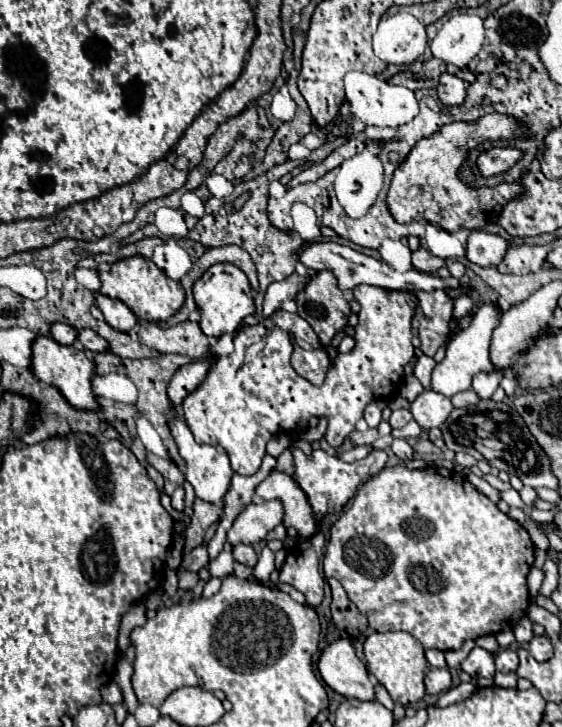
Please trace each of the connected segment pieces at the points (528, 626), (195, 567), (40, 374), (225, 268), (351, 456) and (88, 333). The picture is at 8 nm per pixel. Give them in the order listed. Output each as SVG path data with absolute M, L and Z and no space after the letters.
M527 614L518 622L518 625L516 624L516 626L514 626L513 632L516 641L519 643L529 642L535 636L533 623L528 618Z
M200 544L200 546L196 546L188 556L186 556L186 560L184 560L184 566L188 568L188 570L192 570L192 572L198 572L198 570L202 570L206 564L208 564L208 546L206 544Z
M40 336L36 338L34 346L32 346L32 372L38 380L58 388L60 392L70 390L70 394L62 394L66 398L66 402L76 408L76 410L98 410L100 404L96 400L96 394L92 390L92 378L96 374L96 366L94 362L90 362L84 354L84 350L74 348L74 346L62 346L56 344L56 340L52 340L50 336Z
M214 264L196 284L194 284L194 300L200 310L200 330L206 336L222 336L226 332L234 332L242 320L254 314L252 288L248 284L246 274L234 264Z
M356 446L356 448L348 450L348 452L342 452L340 458L342 458L342 460L348 460L348 462L352 462L352 460L362 460L364 456L370 454L370 450L372 450L372 446Z
M90 328L80 330L78 340L84 350L92 350L92 352L106 352L108 350L108 344L104 344L104 340L100 340L100 336L96 336L96 332L92 332Z

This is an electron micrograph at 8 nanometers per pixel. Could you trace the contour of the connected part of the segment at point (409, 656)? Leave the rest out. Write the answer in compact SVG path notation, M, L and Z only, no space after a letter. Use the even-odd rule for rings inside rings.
M372 632L364 642L364 654L368 660L368 672L388 690L394 702L406 706L418 702L426 694L424 676L430 670L430 664L424 656L424 646L416 638L406 632Z

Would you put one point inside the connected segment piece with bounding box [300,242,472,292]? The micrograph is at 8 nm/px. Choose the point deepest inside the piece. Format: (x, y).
(351, 268)

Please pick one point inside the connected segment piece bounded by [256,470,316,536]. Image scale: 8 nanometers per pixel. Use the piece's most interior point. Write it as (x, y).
(297, 515)

